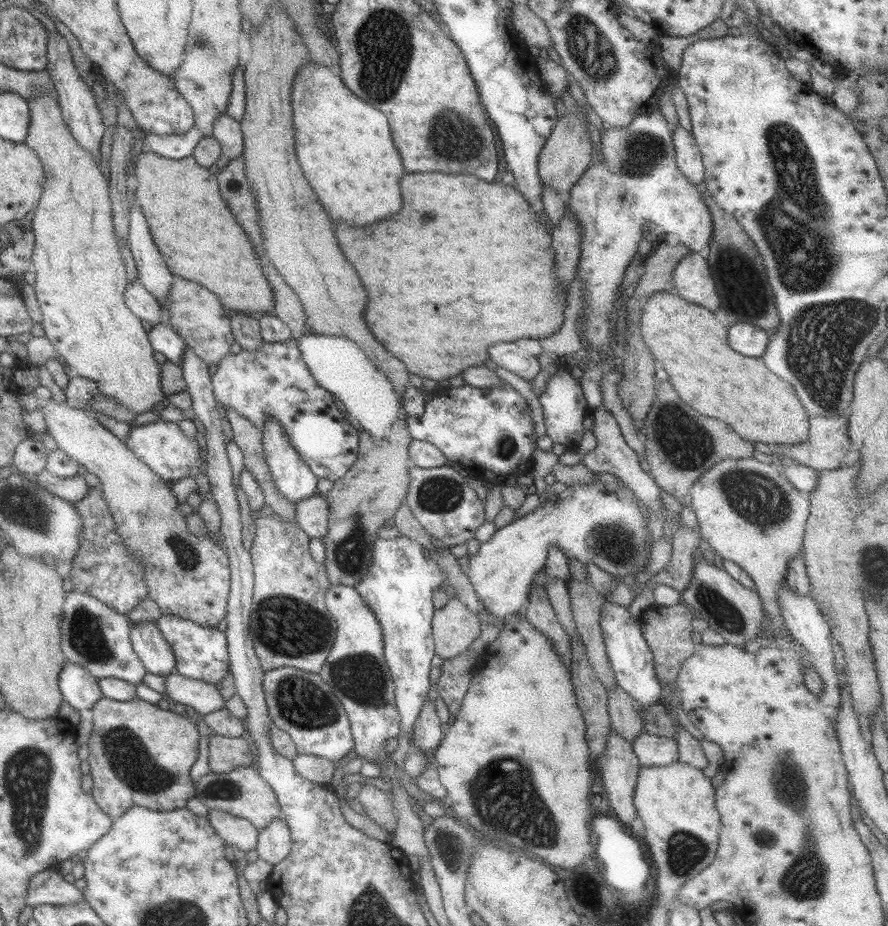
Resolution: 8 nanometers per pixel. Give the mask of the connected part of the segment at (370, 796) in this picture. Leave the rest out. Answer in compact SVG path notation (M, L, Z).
M364 785L357 796L358 802L363 806L363 811L378 826L389 832L394 832L397 825L397 813L391 798L379 788Z

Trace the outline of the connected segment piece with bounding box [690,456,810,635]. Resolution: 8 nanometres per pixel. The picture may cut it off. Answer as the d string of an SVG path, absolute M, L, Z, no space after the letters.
M755 457L750 458L729 458L718 461L712 468L709 468L704 474L698 477L698 480L692 485L690 505L693 508L693 512L696 513L698 526L700 527L699 536L706 540L711 546L711 554L715 556L716 560L721 561L723 559L731 560L733 563L739 564L755 582L757 593L763 602L763 608L771 614L769 628L774 634L780 634L780 632L788 632L786 625L784 625L784 619L782 619L781 612L778 606L778 589L779 586L785 582L786 573L788 570L788 561L795 557L800 551L803 550L803 538L806 530L806 523L810 516L810 501L803 498L800 495L800 491L794 488L794 485L781 473L779 467L775 463L764 463L757 460Z

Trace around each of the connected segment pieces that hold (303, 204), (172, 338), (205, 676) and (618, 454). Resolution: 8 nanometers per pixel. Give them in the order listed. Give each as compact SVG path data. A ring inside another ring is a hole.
M274 5L270 7L268 10L268 16L265 16L266 20L264 20L264 24L260 26L260 28L256 28L256 30L252 30L251 37L249 38L250 46L251 46L251 56L250 56L250 63L245 66L243 70L244 80L245 80L245 89L246 89L246 106L244 113L244 118L240 121L241 124L241 131L243 132L244 138L244 152L243 158L245 160L245 174L246 178L248 178L248 182L250 182L250 192L252 195L255 196L256 200L256 208L258 208L258 224L260 224L260 229L262 229L262 236L264 238L264 254L268 256L268 260L280 270L280 276L286 280L286 284L292 288L292 292L294 294L298 294L300 296L300 300L304 302L304 310L306 310L307 314L307 326L311 332L318 333L321 335L328 335L332 337L333 335L336 336L344 336L344 338L350 338L350 340L354 340L364 352L366 352L366 356L376 356L376 358L372 358L372 362L388 376L390 382L393 384L394 390L399 394L400 402L403 396L400 396L400 392L406 388L406 384L408 384L408 370L404 368L404 364L400 362L400 360L396 360L374 336L372 336L372 332L366 328L366 322L364 322L364 318L362 318L362 314L364 314L364 308L366 308L366 302L368 302L368 296L366 296L366 292L364 292L364 286L360 284L360 278L358 278L358 274L356 274L356 270L354 270L354 266L344 258L344 254L342 254L342 250L340 250L340 246L338 246L338 240L336 240L336 236L334 236L334 230L332 230L332 222L330 222L330 216L324 212L324 208L322 208L322 204L319 202L319 198L314 193L314 190L310 187L308 181L306 181L306 177L304 177L304 173L302 173L302 167L300 167L300 163L298 163L298 157L296 157L296 140L294 139L294 122L293 122L293 110L292 110L292 103L291 103L291 92L293 88L293 80L296 76L296 73L302 66L310 61L310 53L308 47L305 45L303 41L303 36L299 33L295 22L290 18L290 15L287 12L282 10L280 5Z
M156 323L148 333L148 340L151 342L155 352L164 354L168 361L179 363L183 359L186 350L186 341L172 328L172 326Z
M162 614L154 623L158 625L164 639L170 643L176 658L178 674L214 685L222 682L224 676L231 674L228 644L224 632L220 632L217 628L206 628L204 625L171 614Z
M603 405L590 409L589 416L594 419L594 426L591 431L596 437L597 445L594 450L582 456L582 463L594 473L607 472L617 476L624 482L626 487L632 489L632 492L641 500L641 504L648 508L648 512L650 511L649 508L652 508L655 515L664 521L665 514L662 511L662 504L660 502L660 492L662 489L656 484L653 476L642 469L638 455L624 441L614 416Z

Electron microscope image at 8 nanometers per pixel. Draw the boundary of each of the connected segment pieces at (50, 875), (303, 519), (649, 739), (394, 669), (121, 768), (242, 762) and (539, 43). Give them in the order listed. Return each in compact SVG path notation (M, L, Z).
M56 868L37 872L30 877L26 905L36 907L42 904L66 906L86 902L83 892L66 881Z
M314 494L295 502L295 520L297 525L310 538L323 538L328 532L328 501L320 494Z
M641 732L633 740L633 752L641 766L668 766L678 761L677 742L672 737L663 737Z
M408 536L394 539L376 539L373 544L372 564L369 571L356 584L355 589L367 607L382 626L384 655L395 685L395 700L401 716L401 732L409 736L411 751L404 761L404 772L412 780L432 765L431 755L413 745L413 726L428 700L430 690L431 662L435 655L433 638L433 594L435 590L445 590L449 596L457 596L448 575L437 560L426 554L427 550Z
M138 697L129 702L100 698L93 708L93 729L87 744L90 752L87 761L93 780L92 795L96 804L112 819L133 806L162 812L186 807L188 799L196 794L196 783L190 778L190 772L199 756L200 737L195 721L182 709L170 711L164 705L148 704Z
M210 736L209 766L211 773L223 774L232 772L240 766L253 766L254 749L246 736L225 737Z
M513 4L511 21L519 36L523 39L528 49L553 47L552 37L548 27L532 9L526 4Z

